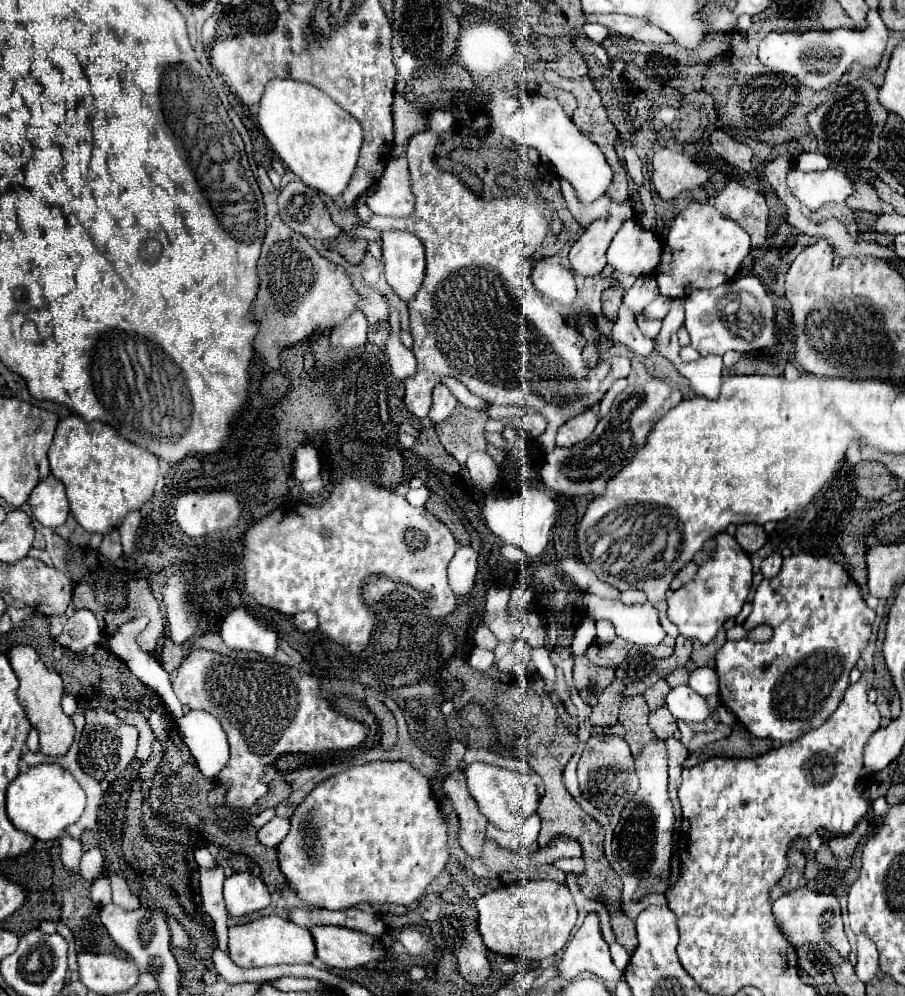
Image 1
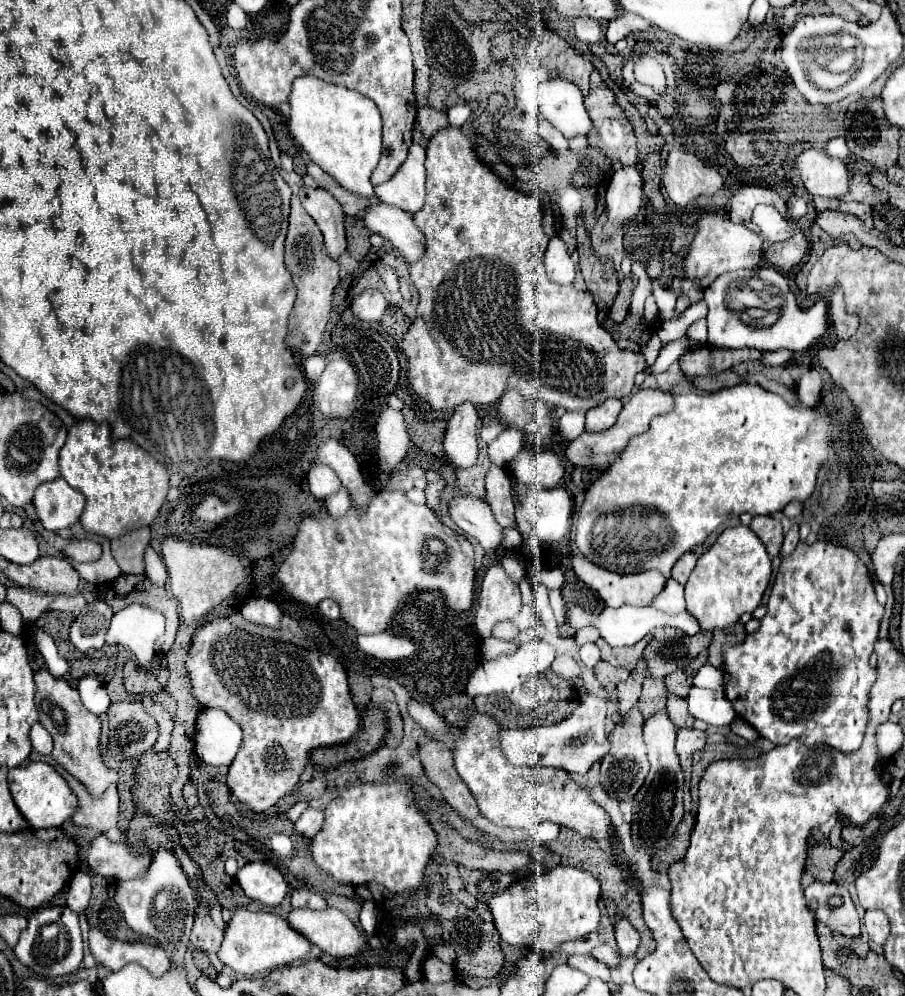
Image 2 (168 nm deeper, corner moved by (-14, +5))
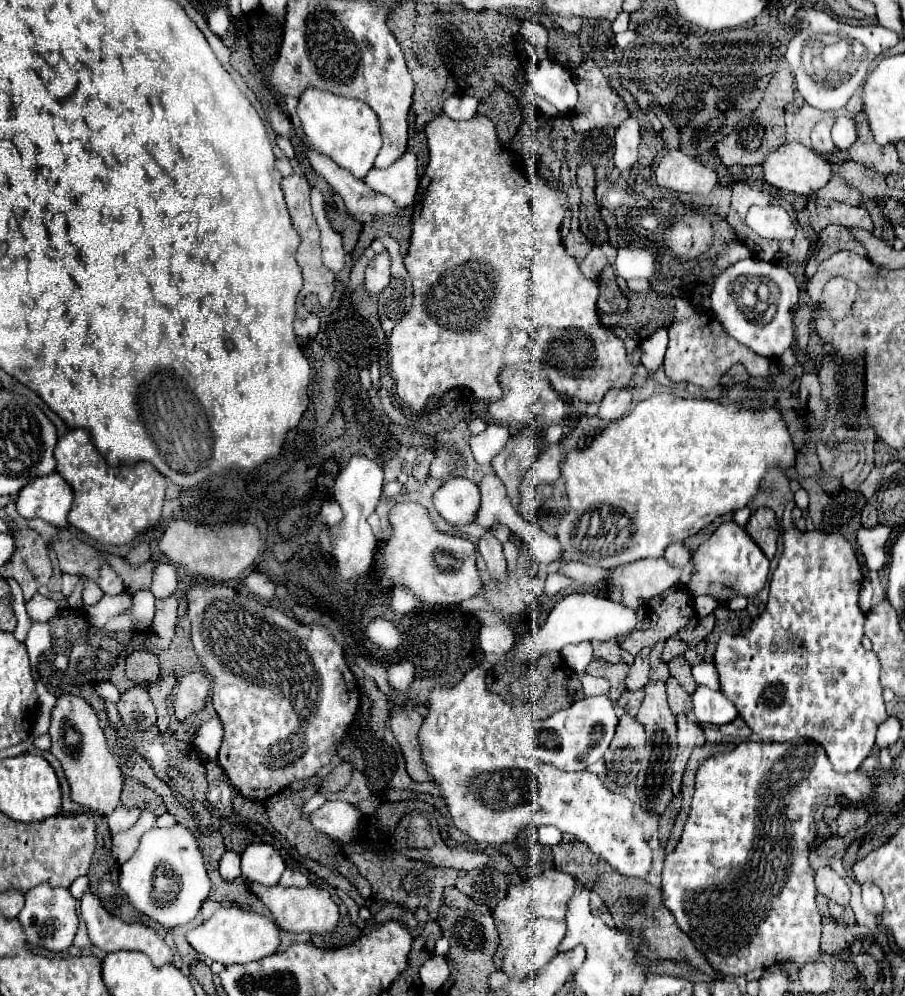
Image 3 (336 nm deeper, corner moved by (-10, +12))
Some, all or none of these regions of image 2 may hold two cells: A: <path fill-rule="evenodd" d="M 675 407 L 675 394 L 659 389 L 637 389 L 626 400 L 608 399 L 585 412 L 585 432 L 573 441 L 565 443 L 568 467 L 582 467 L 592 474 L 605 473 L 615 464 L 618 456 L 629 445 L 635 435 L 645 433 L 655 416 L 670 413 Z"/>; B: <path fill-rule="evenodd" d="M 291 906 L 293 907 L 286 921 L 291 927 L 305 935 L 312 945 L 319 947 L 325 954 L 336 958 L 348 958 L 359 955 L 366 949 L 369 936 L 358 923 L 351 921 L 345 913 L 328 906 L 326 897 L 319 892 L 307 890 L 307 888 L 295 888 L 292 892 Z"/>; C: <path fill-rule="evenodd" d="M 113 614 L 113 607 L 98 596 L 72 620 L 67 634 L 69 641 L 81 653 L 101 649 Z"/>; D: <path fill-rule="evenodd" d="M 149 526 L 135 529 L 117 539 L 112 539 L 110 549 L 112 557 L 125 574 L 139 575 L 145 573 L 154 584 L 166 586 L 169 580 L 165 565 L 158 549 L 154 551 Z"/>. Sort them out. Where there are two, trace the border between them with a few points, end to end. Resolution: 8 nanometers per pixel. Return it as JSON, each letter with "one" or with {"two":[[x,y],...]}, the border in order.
{"A":{"two":[[624,401],[616,420],[608,428],[598,431],[586,431]]},"B":{"two":[[329,906],[322,909],[292,908]]},"C":"one","D":{"two":[[151,543],[145,548],[143,553],[145,572]]}}

